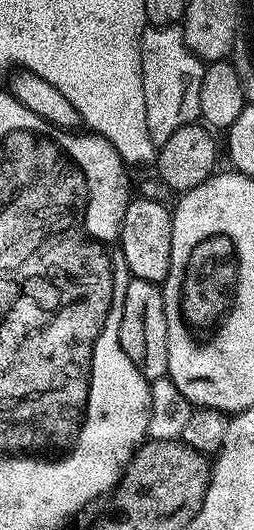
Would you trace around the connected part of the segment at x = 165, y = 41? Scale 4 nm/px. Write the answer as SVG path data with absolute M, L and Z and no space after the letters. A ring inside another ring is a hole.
M155 25L142 30L142 40L138 42L142 52L142 82L144 83L144 111L148 115L148 135L152 135L155 146L160 147L180 127L193 125L202 116L200 111L200 83L204 79L204 62L186 45L186 40L178 25Z

